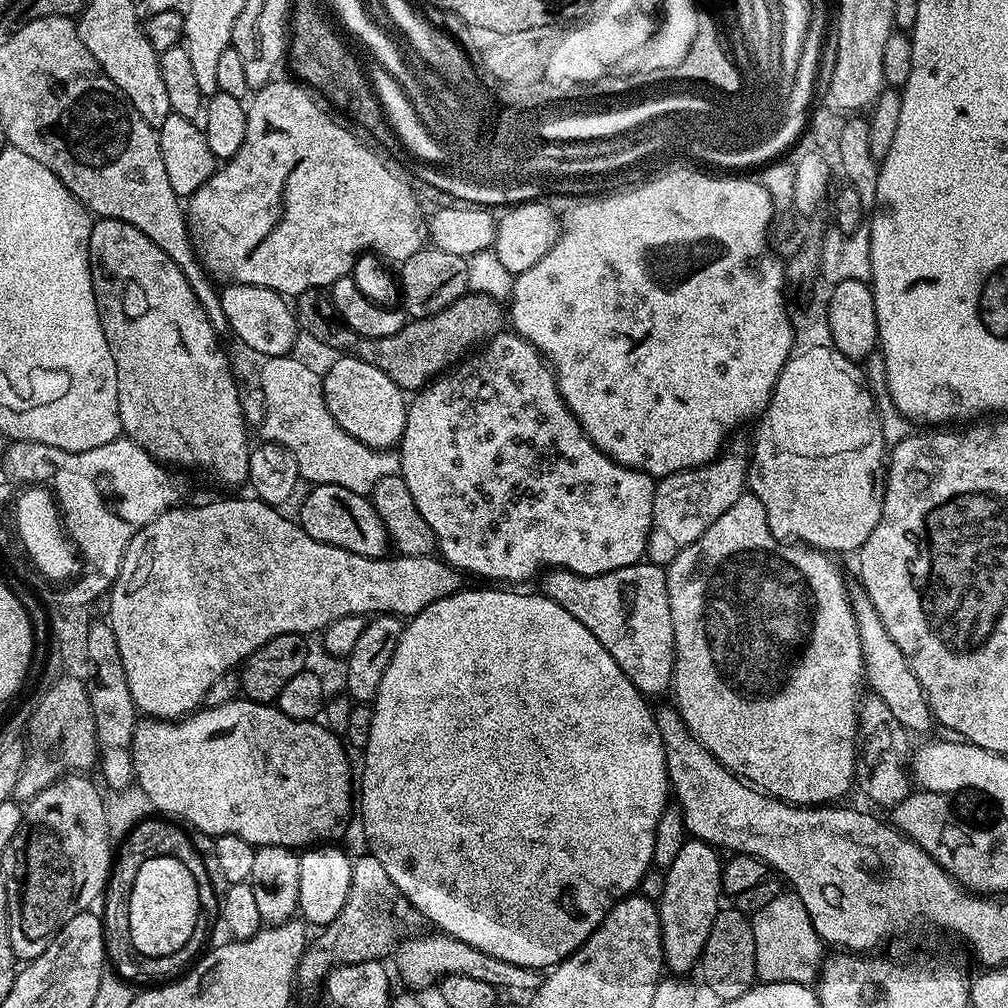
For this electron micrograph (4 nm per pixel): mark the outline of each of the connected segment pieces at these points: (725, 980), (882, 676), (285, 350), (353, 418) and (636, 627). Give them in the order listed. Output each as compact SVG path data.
M735 906L721 907L720 913L714 918L710 934L706 938L706 946L700 955L698 972L704 975L705 986L716 995L717 1001L738 998L738 994L746 994L746 990L750 990L757 983L752 922Z
M863 590L853 591L850 599L852 613L858 626L858 638L862 642L864 675L867 685L870 688L872 686L871 691L879 700L886 702L886 706L890 706L894 718L898 718L898 722L902 722L902 726L908 729L909 733L930 731L931 728L934 728L934 721L926 694L922 690L918 678L914 678L914 670L910 670L910 666L906 662L902 650L898 650L894 638L890 638L890 634L886 634L886 626L882 626L882 618L878 618L878 610L874 610L874 602L870 602L870 598Z
M229 283L220 288L220 301L231 335L236 335L250 351L257 352L260 358L286 356L295 349L292 347L298 337L296 313L293 305L279 292L262 286Z
M340 354L336 361L323 373L324 397L334 422L346 430L358 442L371 448L392 450L399 445L404 436L408 400L404 389L400 388L378 366L362 362L351 354Z
M641 562L622 566L618 570L610 570L597 576L574 574L565 568L553 568L545 571L543 595L550 597L566 614L574 614L598 642L618 662L618 666L630 678L630 682L646 698L660 696L672 687L672 675L676 665L676 643L674 642L674 622L670 618L670 598L666 590L667 571L661 565L651 562Z

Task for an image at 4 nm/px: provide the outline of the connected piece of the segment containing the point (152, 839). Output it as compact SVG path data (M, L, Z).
M164 818L161 824L148 824L144 819L141 821L144 828L139 828L134 825L132 828L136 832L136 836L129 836L126 834L119 847L124 849L124 856L115 853L114 858L120 861L116 863L113 859L112 869L108 871L108 881L102 893L103 910L100 910L100 917L103 924L103 936L106 948L106 957L109 965L113 971L120 976L121 979L129 982L136 982L139 977L148 978L150 982L157 980L169 980L179 977L182 973L186 972L199 959L199 956L205 951L208 942L200 942L202 946L198 946L198 938L200 938L200 927L195 926L194 931L190 934L190 939L182 946L181 950L176 950L174 954L162 956L150 956L142 954L133 946L129 940L130 934L130 896L128 895L128 888L134 890L134 881L132 881L132 872L138 872L136 864L142 864L150 858L155 856L173 856L179 858L184 856L184 865L190 874L194 874L194 882L198 891L198 898L201 902L208 902L208 900L217 899L218 888L212 885L212 880L208 877L208 868L204 865L204 860L200 857L200 852L195 848L193 837L190 835L187 840L180 840L180 833L185 830L183 827L180 831L176 832L181 825L174 822L168 828L168 825L173 821Z

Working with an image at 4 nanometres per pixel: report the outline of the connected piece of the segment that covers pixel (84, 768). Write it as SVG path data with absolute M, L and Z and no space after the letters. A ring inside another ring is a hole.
M64 676L51 681L47 687L26 727L28 757L12 791L12 799L17 802L33 800L63 776L91 773L91 768L93 771L98 764L94 709L90 707L87 683L79 676Z

